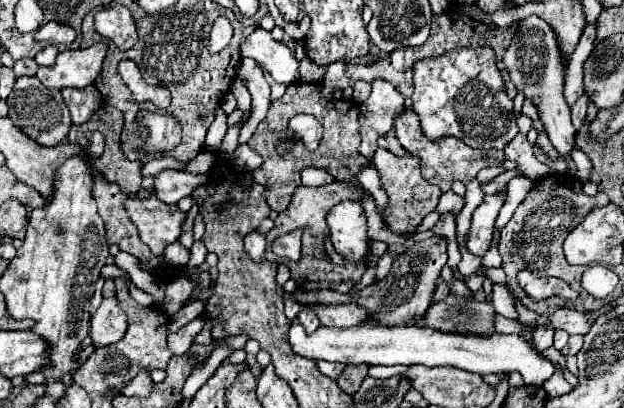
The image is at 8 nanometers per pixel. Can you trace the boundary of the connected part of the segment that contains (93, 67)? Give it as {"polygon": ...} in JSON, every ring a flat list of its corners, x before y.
{"polygon":[[103,43,77,51,63,51,57,55,57,63,53,67,39,67,39,81,55,89,63,87,83,89,95,83,95,79,103,71,105,57,107,47]]}

